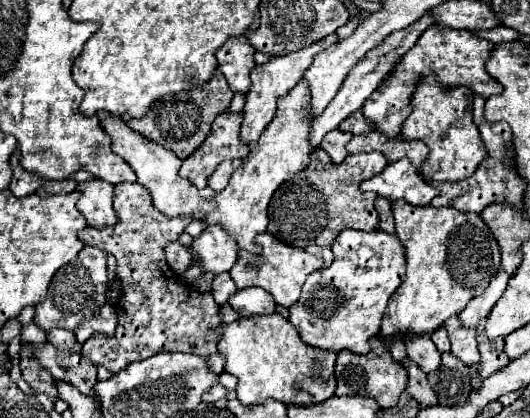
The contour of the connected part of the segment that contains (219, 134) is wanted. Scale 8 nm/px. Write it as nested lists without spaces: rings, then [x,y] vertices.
[[[220,113],[214,123],[212,131],[206,137],[204,145],[192,153],[192,157],[184,159],[182,163],[182,177],[188,179],[194,187],[206,187],[212,169],[220,165],[220,161],[228,157],[244,157],[248,155],[250,147],[240,141],[240,125],[242,113]]]

